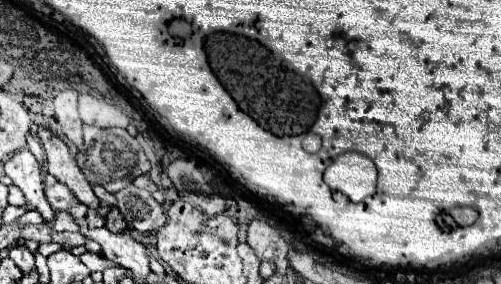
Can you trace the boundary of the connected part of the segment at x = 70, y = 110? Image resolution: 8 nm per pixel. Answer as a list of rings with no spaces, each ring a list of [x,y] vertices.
[[[63,90],[57,94],[55,98],[55,114],[57,114],[57,122],[61,126],[63,136],[75,144],[81,146],[83,138],[81,138],[81,118],[77,114],[77,92],[75,90]]]

